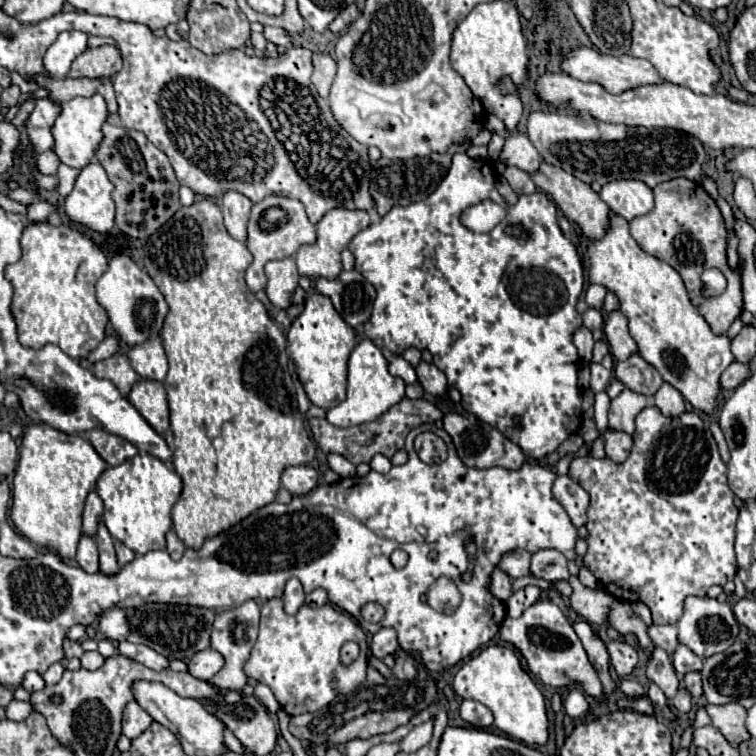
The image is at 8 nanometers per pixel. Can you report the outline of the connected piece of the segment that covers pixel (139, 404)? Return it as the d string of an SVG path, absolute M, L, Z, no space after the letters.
M140 379L134 383L128 401L138 409L138 413L150 423L150 427L164 435L164 431L170 427L168 423L168 401L166 401L166 389L162 383Z

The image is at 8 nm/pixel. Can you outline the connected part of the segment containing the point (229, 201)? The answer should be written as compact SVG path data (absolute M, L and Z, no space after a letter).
M228 191L224 195L222 201L222 215L224 215L224 225L228 229L228 233L236 239L236 241L246 241L246 223L250 217L250 209L252 209L252 201L246 199L242 193L238 191Z

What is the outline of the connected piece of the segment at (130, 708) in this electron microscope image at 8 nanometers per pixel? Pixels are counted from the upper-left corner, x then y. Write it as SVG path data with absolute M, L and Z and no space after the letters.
M136 701L126 705L122 731L128 739L136 739L138 735L142 735L142 731L146 731L150 727L150 723L154 723L154 719Z

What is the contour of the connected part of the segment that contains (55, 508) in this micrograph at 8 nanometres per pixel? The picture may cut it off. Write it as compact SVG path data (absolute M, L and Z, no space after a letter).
M44 423L26 427L12 482L10 517L18 533L34 545L58 553L64 561L72 561L82 535L80 529L86 495L104 469L106 461L80 435L66 435Z

